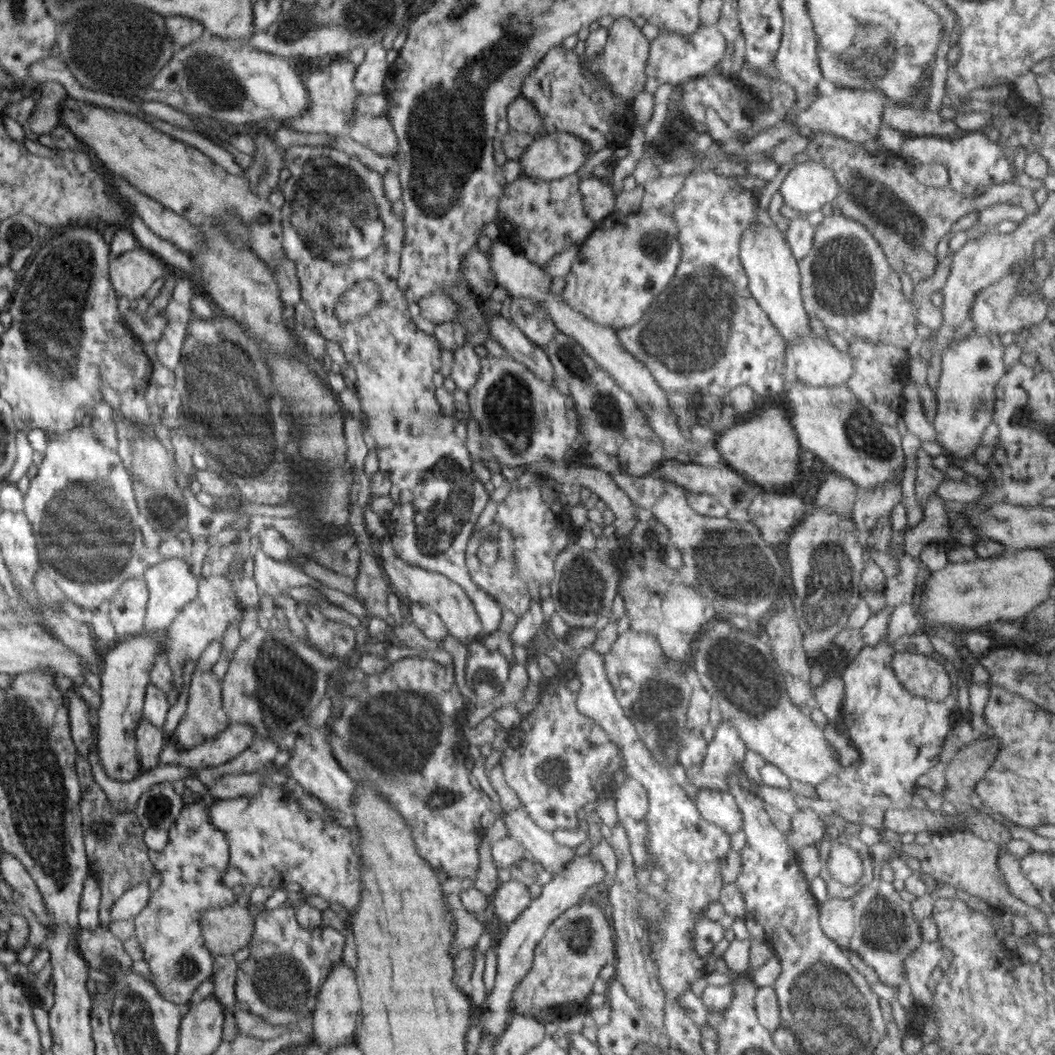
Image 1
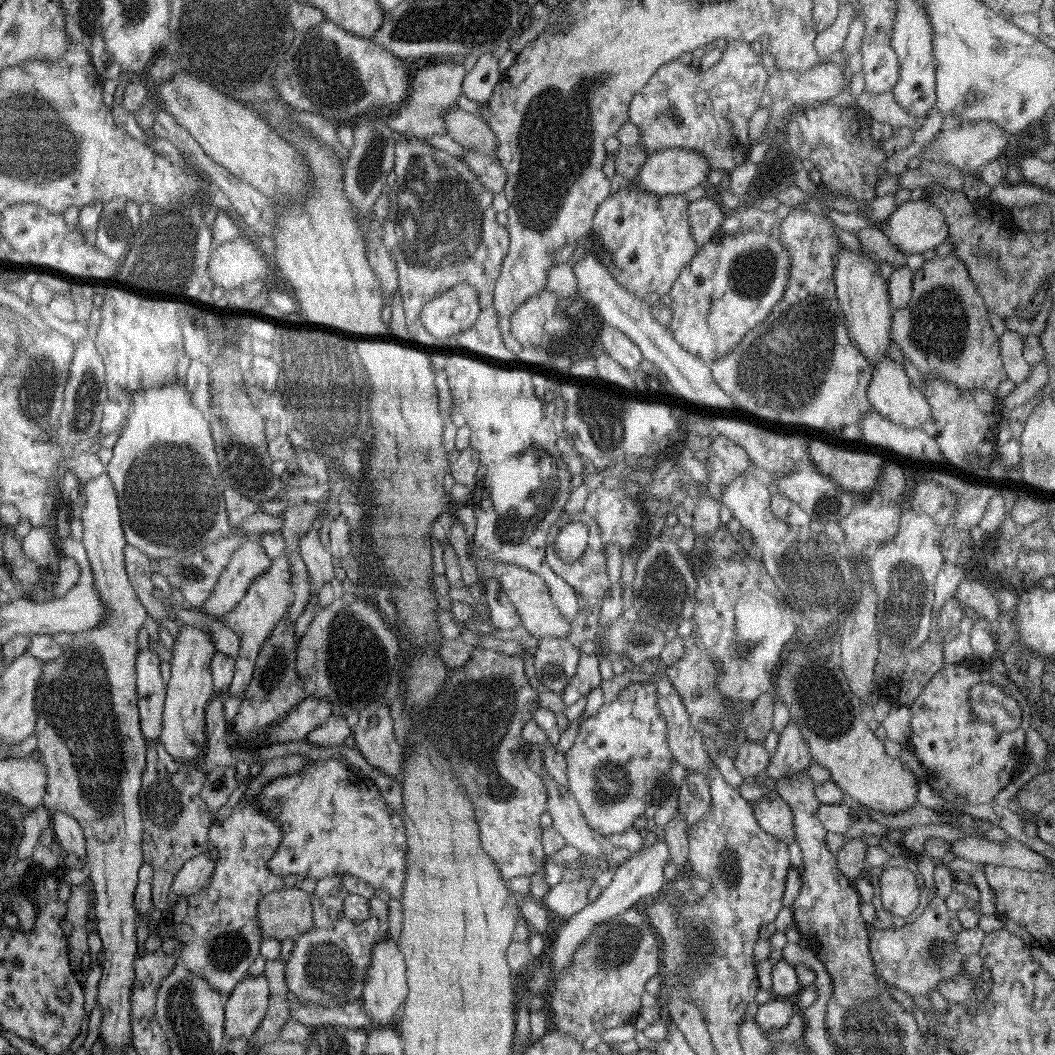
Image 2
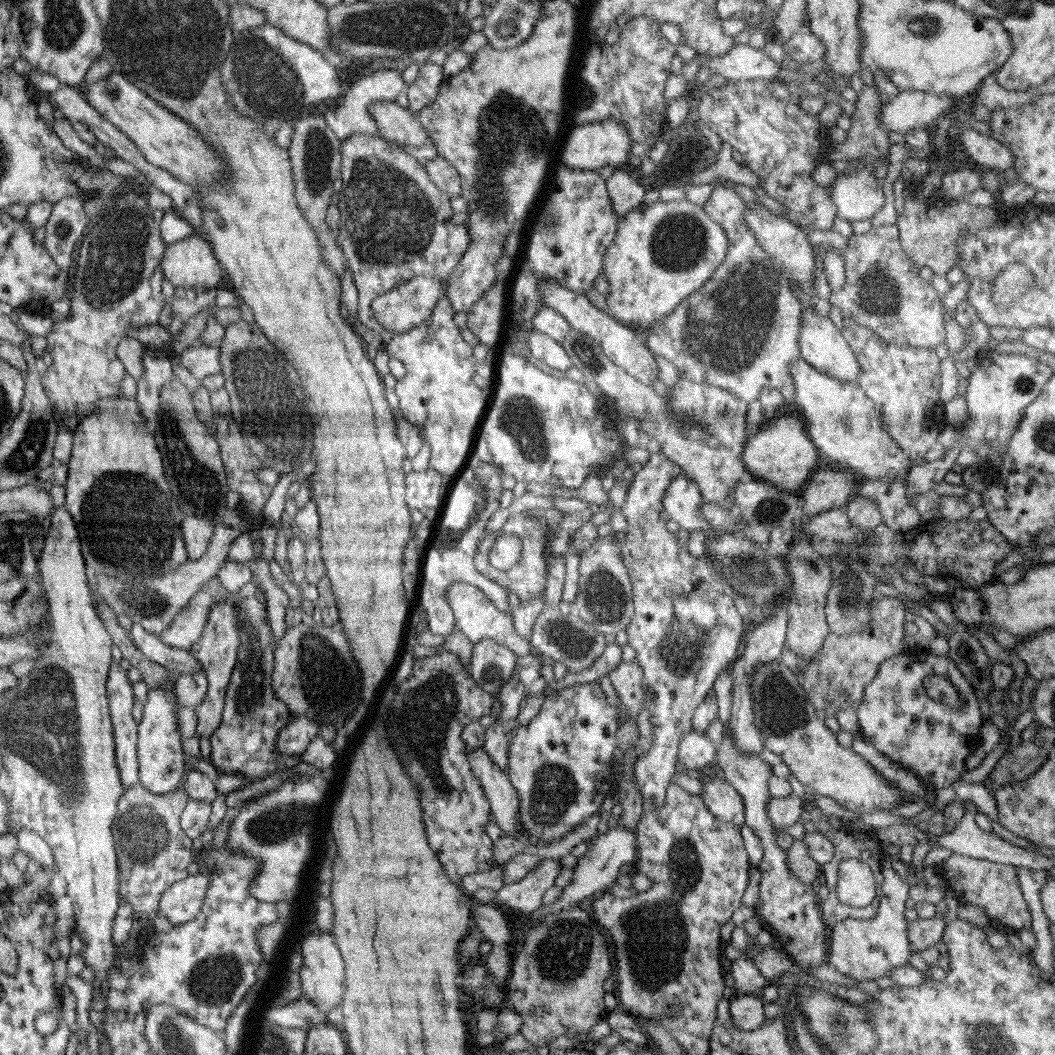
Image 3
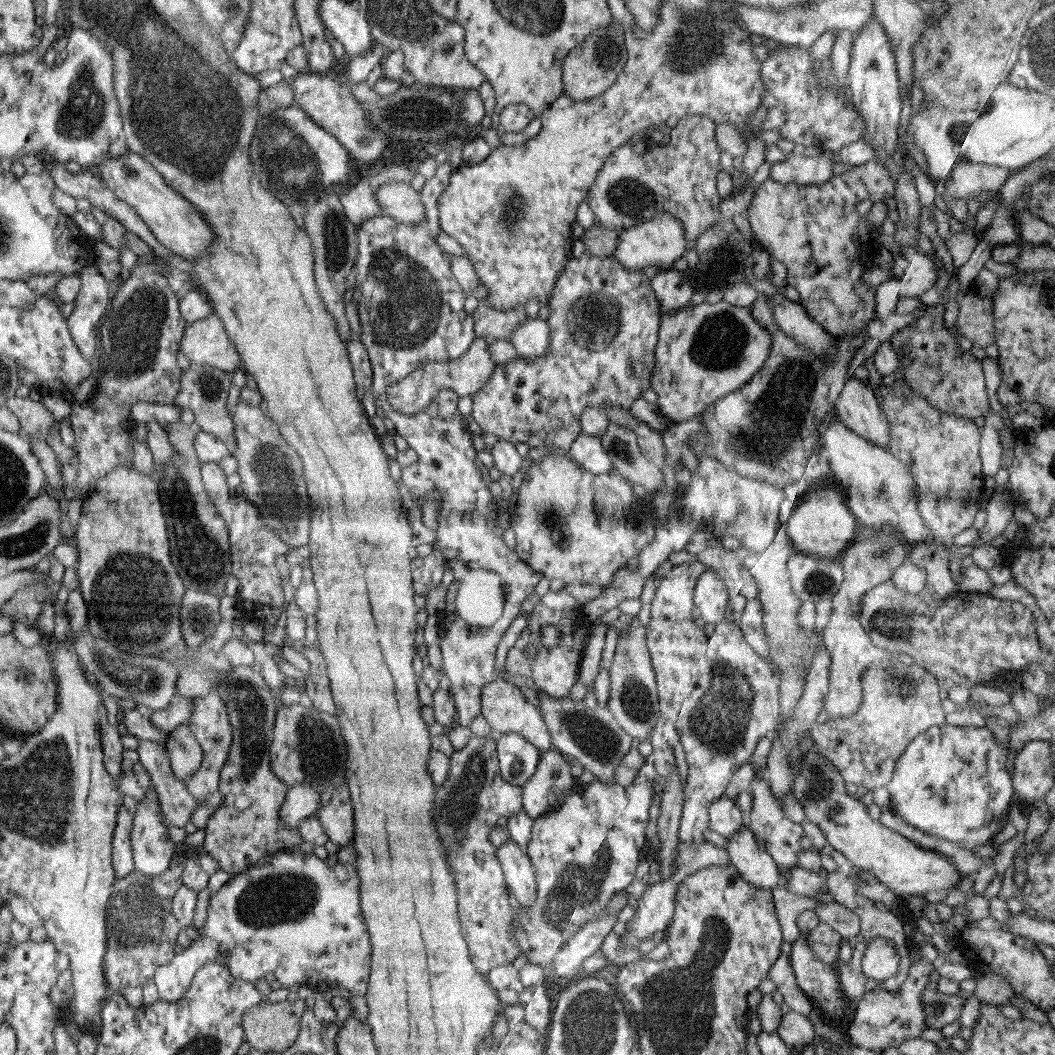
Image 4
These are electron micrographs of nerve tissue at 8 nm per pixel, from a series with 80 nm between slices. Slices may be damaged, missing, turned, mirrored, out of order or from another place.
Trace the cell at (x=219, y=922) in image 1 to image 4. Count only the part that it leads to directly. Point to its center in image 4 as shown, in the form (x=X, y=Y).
(x=271, y=1026)

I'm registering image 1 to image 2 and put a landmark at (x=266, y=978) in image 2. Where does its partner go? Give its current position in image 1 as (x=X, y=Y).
(x=220, y=997)

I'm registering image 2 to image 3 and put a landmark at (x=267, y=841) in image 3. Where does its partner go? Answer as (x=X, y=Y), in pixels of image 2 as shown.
(x=282, y=817)

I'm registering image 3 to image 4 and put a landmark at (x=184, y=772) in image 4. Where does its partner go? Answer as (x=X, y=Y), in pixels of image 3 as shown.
(x=190, y=694)

